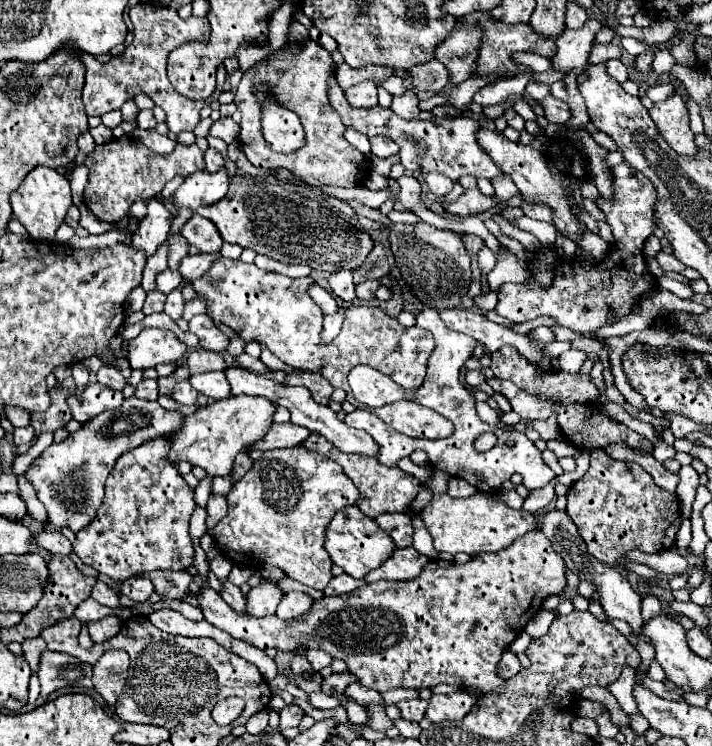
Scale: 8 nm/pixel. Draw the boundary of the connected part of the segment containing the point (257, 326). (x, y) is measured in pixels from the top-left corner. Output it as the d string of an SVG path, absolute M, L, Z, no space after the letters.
M218 258L214 264L208 268L208 272L192 282L198 296L204 296L208 300L208 316L218 320L220 324L230 326L236 330L236 334L246 340L246 342L266 342L270 352L274 352L284 364L310 370L310 372L320 372L322 378L326 378L334 388L342 388L348 394L348 402L360 409L360 403L350 394L348 386L348 372L354 368L354 364L368 364L384 374L390 374L390 378L400 384L402 388L414 390L424 382L426 370L428 370L428 358L432 350L436 348L436 342L428 330L422 330L414 326L414 330L404 328L396 322L396 318L386 316L380 308L366 308L366 306L352 306L346 310L346 320L342 326L340 338L336 338L332 344L320 344L320 330L322 330L322 310L320 306L312 300L308 294L308 288L314 284L314 278L288 278L276 272L266 272L260 270L256 264L244 264L242 260L230 260L230 258Z

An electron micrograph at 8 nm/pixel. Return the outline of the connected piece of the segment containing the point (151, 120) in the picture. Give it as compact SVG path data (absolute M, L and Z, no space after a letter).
M140 110L136 122L138 122L138 128L142 128L142 130L150 130L156 126L156 118L154 118L152 110Z

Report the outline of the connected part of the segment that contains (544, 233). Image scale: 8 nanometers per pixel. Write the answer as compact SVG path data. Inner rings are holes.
M526 216L516 218L516 220L506 220L506 222L514 224L514 226L520 228L520 230L526 230L526 232L534 234L534 236L540 240L542 246L552 246L554 240L556 240L556 230L554 230L550 224L546 224L546 222L538 222L538 220L526 218Z

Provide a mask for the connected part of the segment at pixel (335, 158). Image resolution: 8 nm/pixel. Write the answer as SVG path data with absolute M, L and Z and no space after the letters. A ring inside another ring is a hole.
M310 38L304 40L300 48L302 50L298 52L292 52L290 48L280 48L278 52L272 52L268 58L248 68L244 78L240 80L234 104L242 112L242 122L240 122L242 150L254 166L286 168L296 178L300 178L310 186L340 186L340 188L360 186L366 174L364 168L368 166L368 158L346 142L344 138L346 126L342 124L340 114L328 102L328 80L334 76L332 54L322 50L322 46L318 46ZM254 78L266 78L266 82L274 82L274 86L278 86L280 102L284 106L290 106L300 118L306 139L304 148L292 154L278 154L266 146L260 130L258 102L254 102L254 94L250 94L250 82L254 82Z

